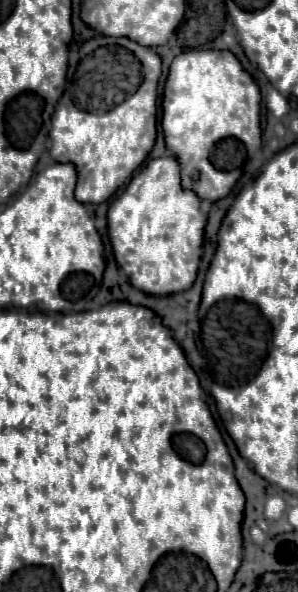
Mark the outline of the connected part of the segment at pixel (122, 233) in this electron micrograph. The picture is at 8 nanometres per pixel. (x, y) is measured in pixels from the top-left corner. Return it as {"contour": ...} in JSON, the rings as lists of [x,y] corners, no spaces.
{"contour":[[[167,154],[149,160],[145,168],[131,178],[125,192],[109,206],[107,220],[115,258],[137,290],[165,296],[193,286],[207,222],[199,204],[199,196],[181,186],[181,166],[177,158]]]}

